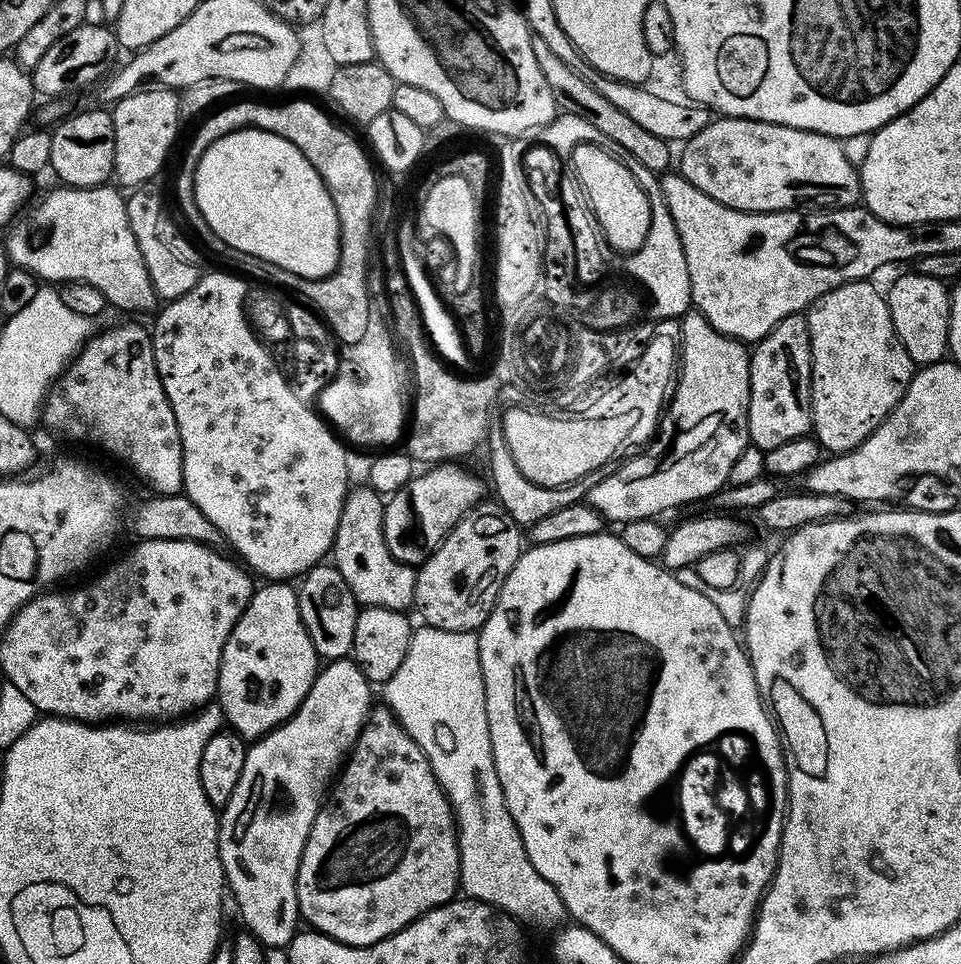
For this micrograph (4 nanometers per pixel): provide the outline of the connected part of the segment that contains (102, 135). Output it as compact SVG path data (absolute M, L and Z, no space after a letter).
M96 110L100 112L80 112L77 116L72 116L67 120L67 118L61 119L59 123L51 129L52 134L52 147L50 149L50 168L51 171L56 171L57 181L63 182L69 188L99 188L101 186L107 185L109 181L113 179L114 176L114 122L112 121L112 113L108 110Z

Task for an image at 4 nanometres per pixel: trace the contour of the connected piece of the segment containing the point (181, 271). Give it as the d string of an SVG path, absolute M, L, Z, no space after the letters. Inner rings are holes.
M136 186L127 193L128 221L130 230L138 242L138 250L142 250L142 262L146 262L146 270L150 274L150 282L154 282L154 290L161 301L167 302L182 298L201 278L202 253L180 231L175 215L164 205L164 196L153 186Z

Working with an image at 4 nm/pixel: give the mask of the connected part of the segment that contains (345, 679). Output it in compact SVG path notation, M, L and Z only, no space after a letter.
M355 659L325 663L319 669L310 694L306 694L300 709L286 723L267 732L249 747L246 762L242 766L242 778L238 778L238 786L230 802L219 813L220 857L224 879L230 889L230 896L236 899L240 907L247 931L265 947L287 947L298 930L296 924L300 922L300 907L296 879L300 859L316 813L368 721L368 713L374 704L372 691L373 685L366 679Z

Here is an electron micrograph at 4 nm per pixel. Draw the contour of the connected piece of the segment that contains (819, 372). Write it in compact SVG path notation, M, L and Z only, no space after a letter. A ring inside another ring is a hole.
M868 280L838 286L806 309L812 347L812 432L828 454L843 454L857 448L896 409L914 375L910 354L902 346L890 318L885 293Z

